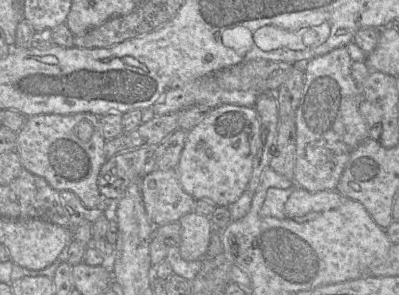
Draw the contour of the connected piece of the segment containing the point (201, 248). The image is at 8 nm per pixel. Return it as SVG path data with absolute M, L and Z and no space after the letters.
M190 212L179 220L181 241L178 245L180 256L185 261L201 260L205 257L214 228L210 217Z

